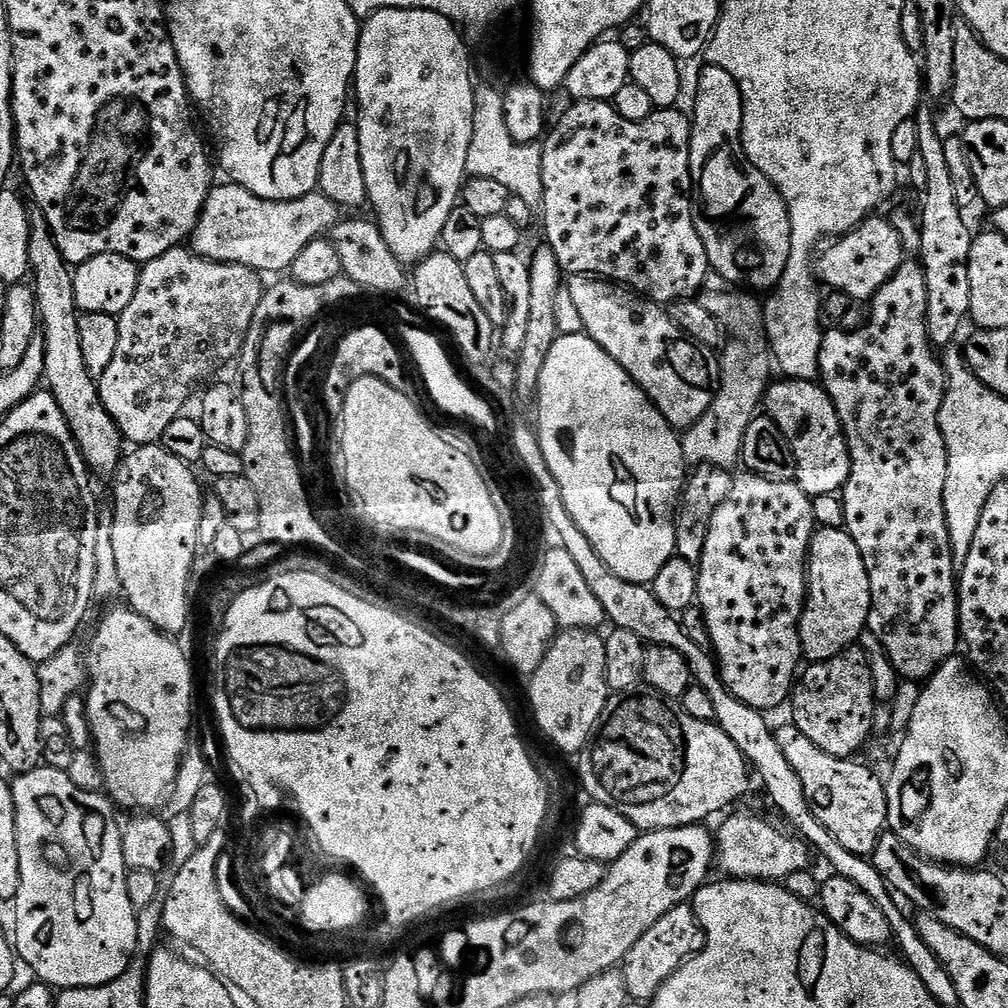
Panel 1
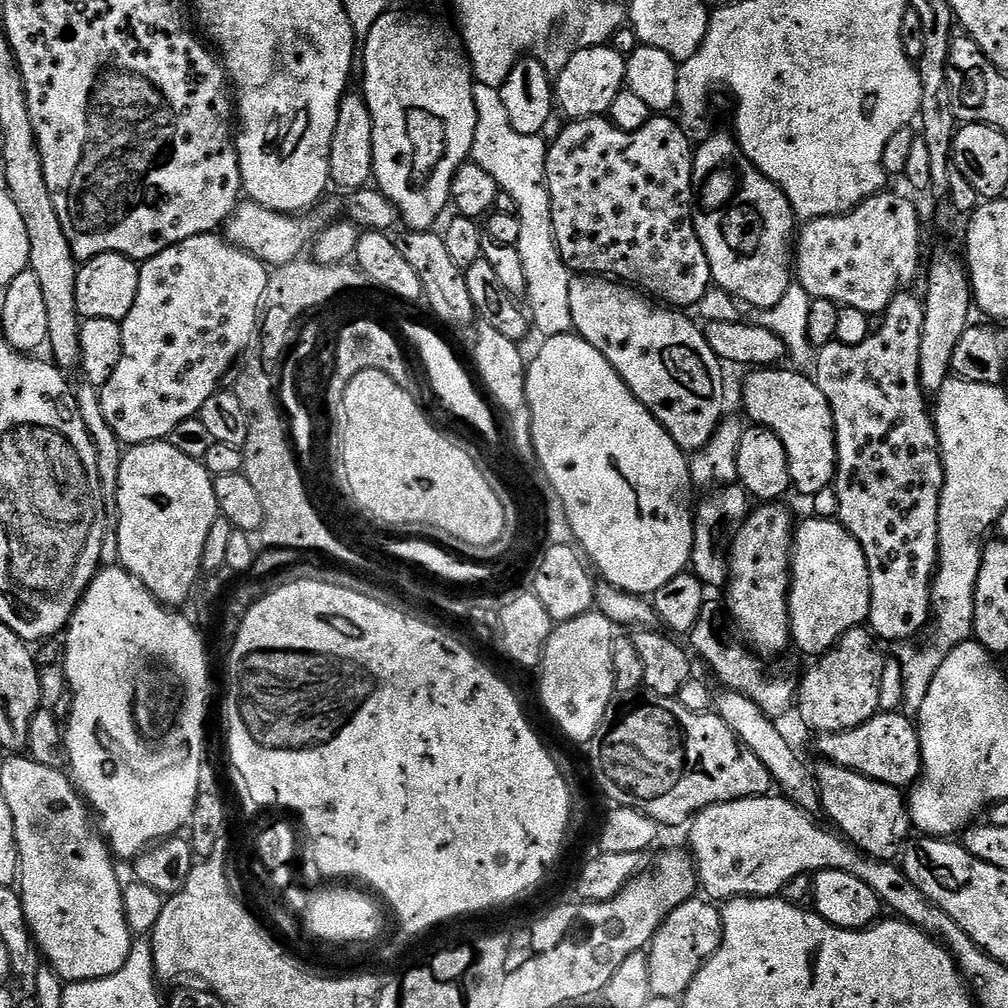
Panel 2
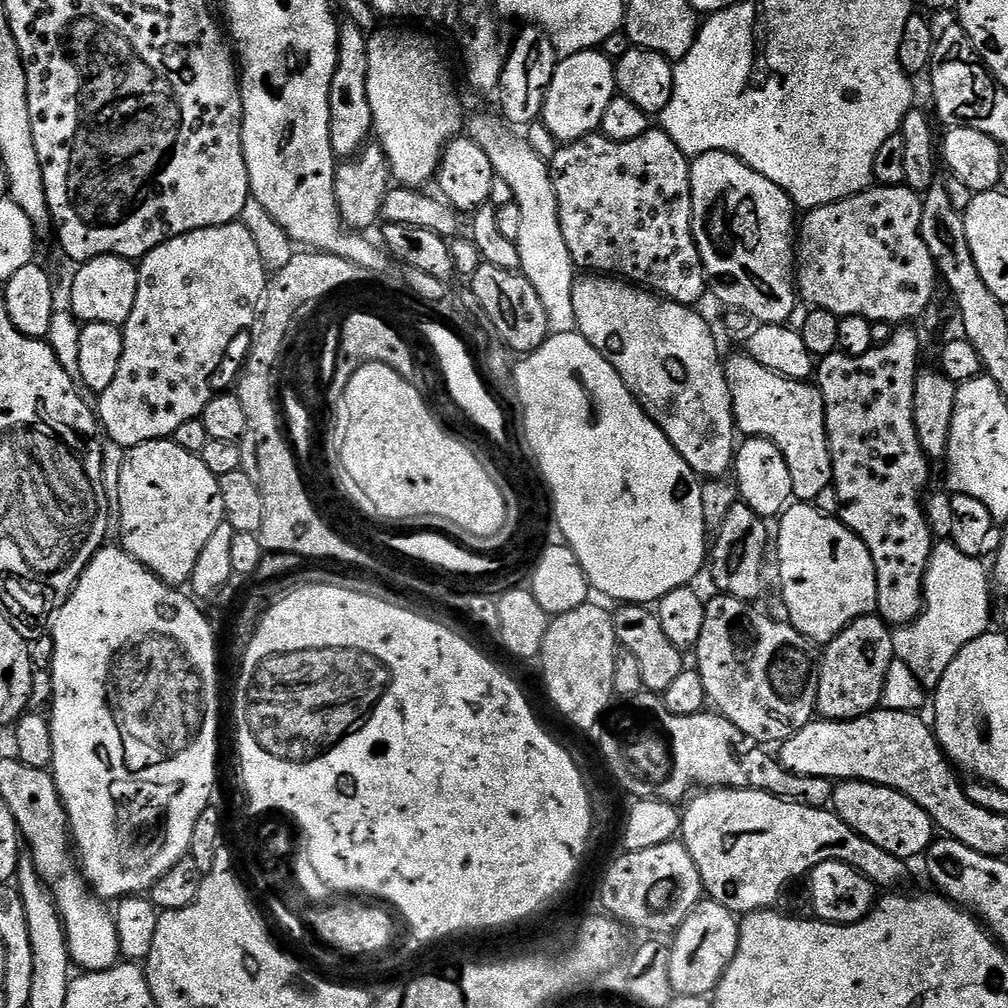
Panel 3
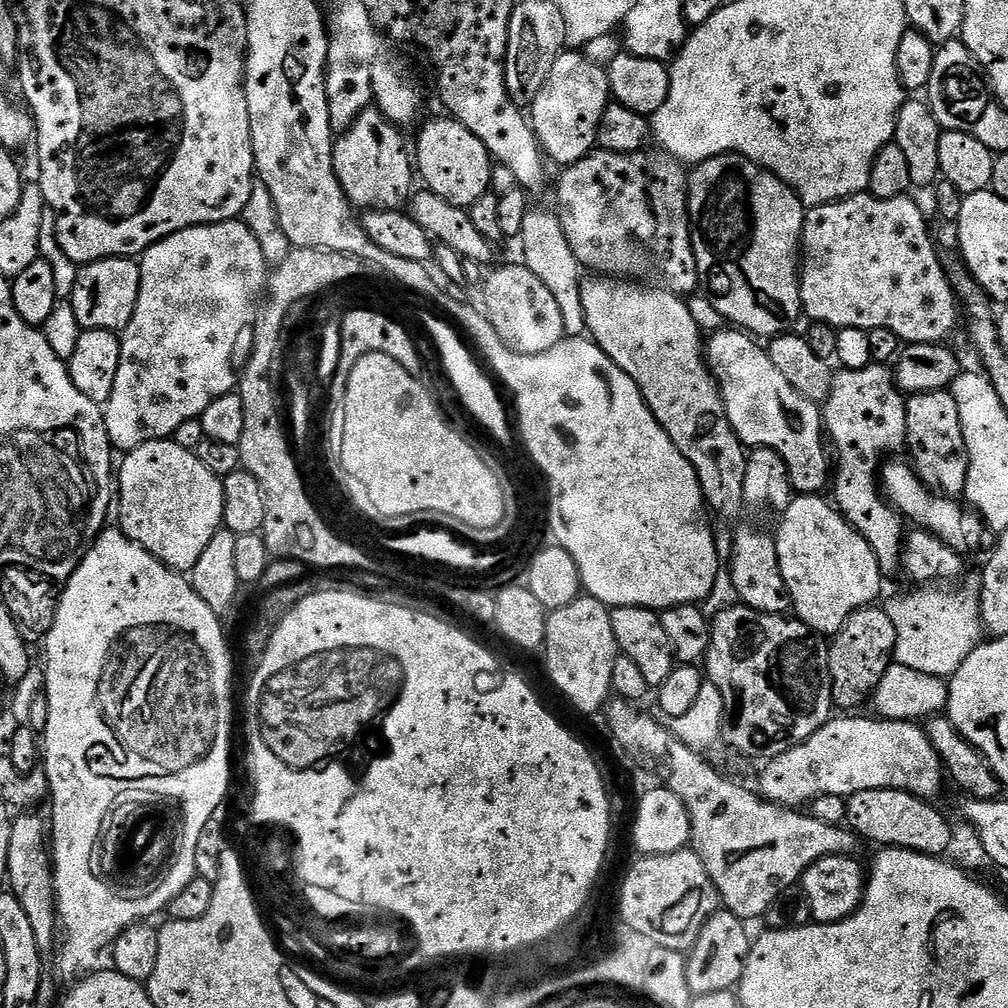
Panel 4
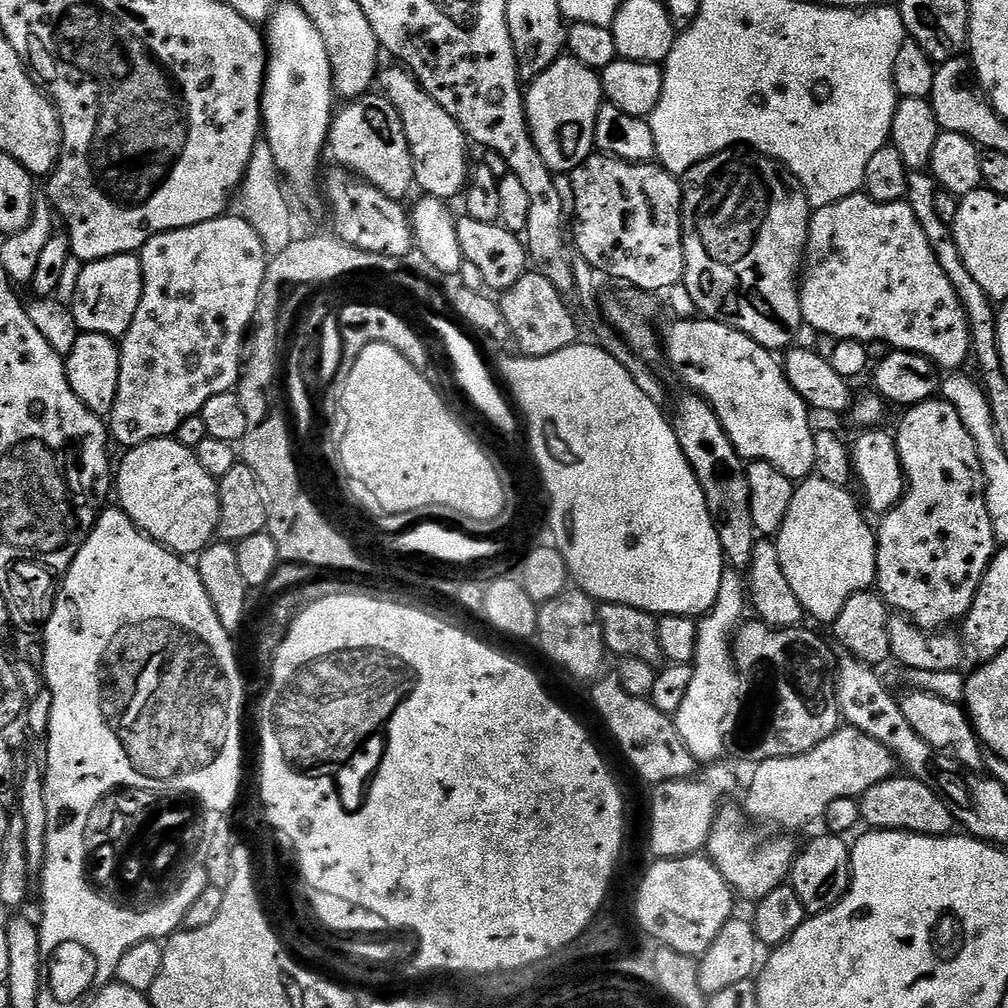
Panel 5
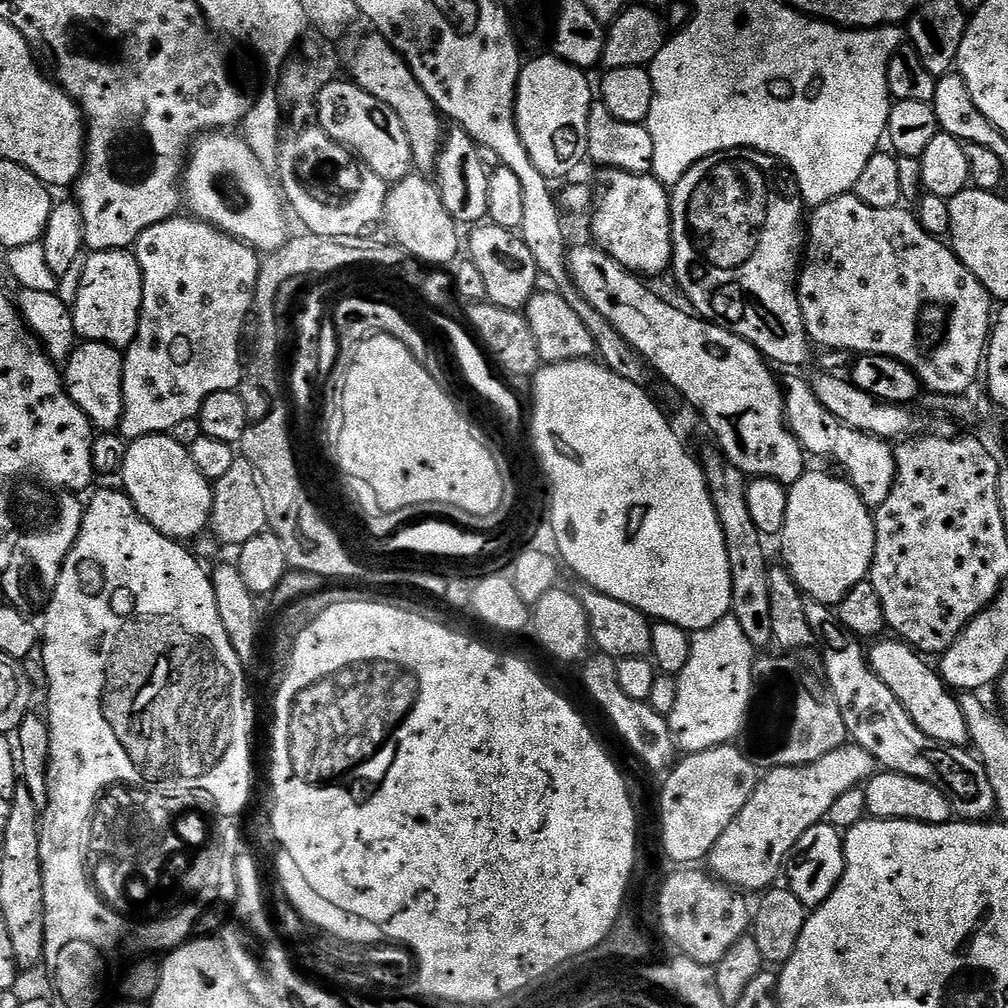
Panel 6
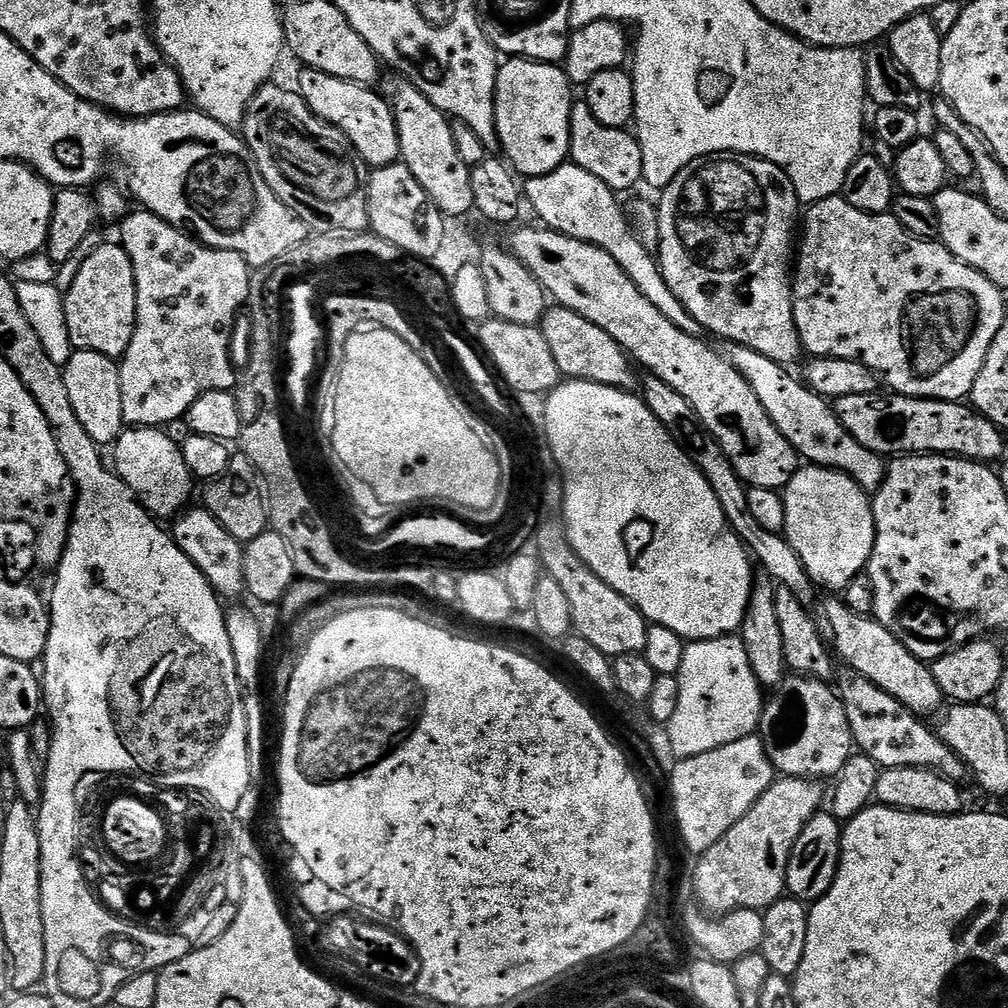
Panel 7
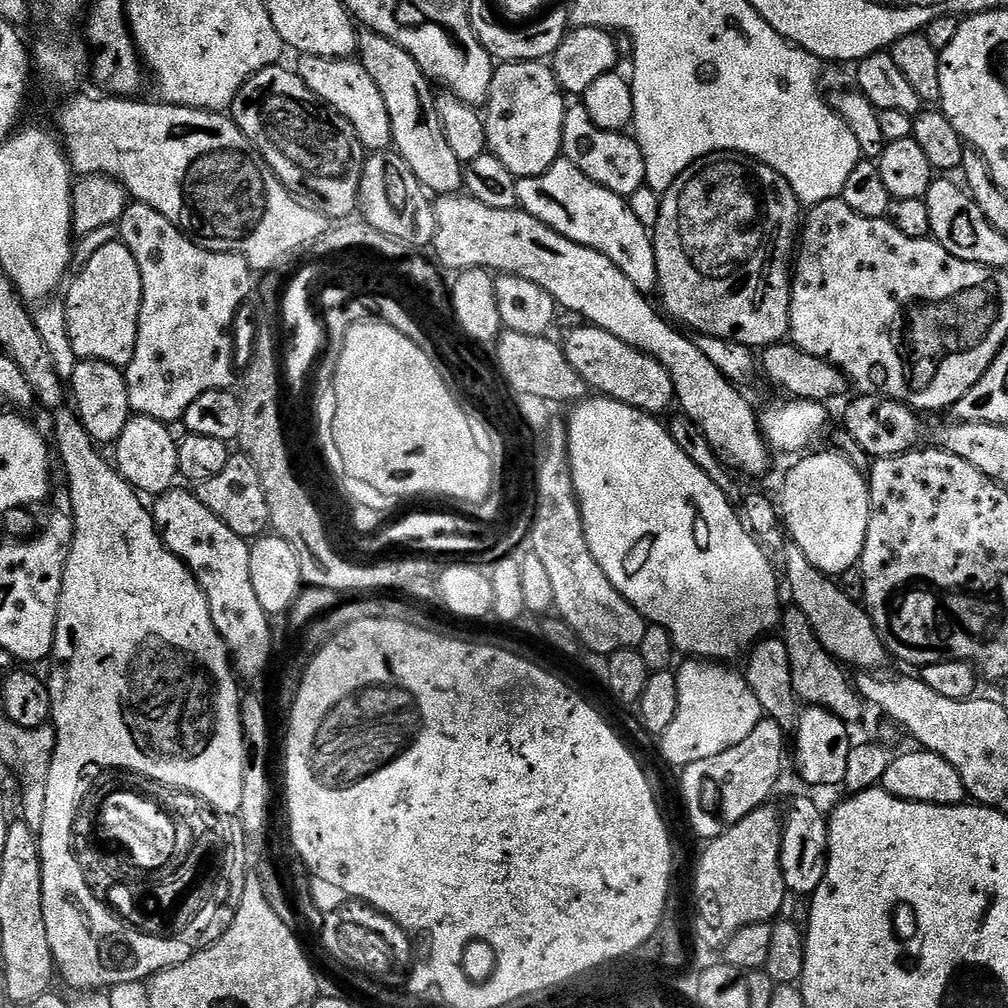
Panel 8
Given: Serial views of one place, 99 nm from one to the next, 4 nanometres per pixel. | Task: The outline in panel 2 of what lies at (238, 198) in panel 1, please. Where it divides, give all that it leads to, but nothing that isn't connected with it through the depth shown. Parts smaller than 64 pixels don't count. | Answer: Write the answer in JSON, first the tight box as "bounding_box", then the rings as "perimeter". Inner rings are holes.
{"bounding_box":[226,186,401,266],"perimeter":[[[365,186],[357,188],[347,193],[348,201],[344,201],[340,196],[329,195],[320,201],[315,208],[303,214],[285,214],[275,212],[261,204],[255,204],[250,199],[237,203],[236,209],[226,221],[226,239],[228,243],[236,248],[243,248],[251,256],[257,256],[266,266],[279,266],[289,264],[291,260],[301,259],[305,255],[304,247],[311,245],[320,233],[325,232],[332,224],[341,219],[340,216],[345,212],[347,219],[361,230],[369,232],[393,231],[395,224],[401,223],[400,212],[380,193],[375,186]]]}

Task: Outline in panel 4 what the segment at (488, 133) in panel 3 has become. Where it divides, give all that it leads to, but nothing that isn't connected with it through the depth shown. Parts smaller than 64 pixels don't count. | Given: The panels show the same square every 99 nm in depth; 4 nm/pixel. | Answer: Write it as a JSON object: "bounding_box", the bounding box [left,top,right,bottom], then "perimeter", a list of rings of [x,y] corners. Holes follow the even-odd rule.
{"bounding_box":[522,207,588,338],"perimeter":[[[533,207],[526,214],[526,222],[522,222],[522,241],[524,240],[524,256],[522,263],[554,294],[558,307],[562,309],[562,326],[568,338],[580,338],[588,332],[586,314],[582,310],[582,290],[580,281],[582,269],[578,258],[574,258],[574,250],[570,250],[570,242],[566,242],[566,234],[562,230],[562,222],[555,211],[548,208]]]}

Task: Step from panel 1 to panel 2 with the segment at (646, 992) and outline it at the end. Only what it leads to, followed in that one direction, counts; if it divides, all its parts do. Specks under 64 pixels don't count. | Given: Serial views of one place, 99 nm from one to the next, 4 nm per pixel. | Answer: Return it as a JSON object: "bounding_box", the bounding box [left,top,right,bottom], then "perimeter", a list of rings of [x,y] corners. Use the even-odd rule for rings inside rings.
{"bounding_box":[646,898,724,998],"perimeter":[[[693,898],[682,902],[667,918],[660,923],[651,944],[646,949],[650,966],[650,990],[653,996],[680,998],[690,982],[702,970],[702,966],[722,942],[724,927],[720,917],[721,909],[707,898]]]}

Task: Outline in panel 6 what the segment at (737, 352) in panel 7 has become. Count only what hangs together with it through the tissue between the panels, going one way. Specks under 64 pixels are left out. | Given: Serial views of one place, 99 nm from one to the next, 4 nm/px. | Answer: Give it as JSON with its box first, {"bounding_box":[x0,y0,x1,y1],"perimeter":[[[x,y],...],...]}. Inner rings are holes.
{"bounding_box":[783,379,896,510],"perimeter":[[[807,379],[790,381],[788,392],[783,393],[783,398],[784,418],[788,421],[788,428],[794,438],[798,438],[805,453],[809,457],[833,456],[840,463],[839,471],[858,490],[865,506],[870,510],[880,508],[896,481],[896,458],[889,441],[854,430],[834,418],[834,414],[830,414],[830,410],[818,402]]]}

